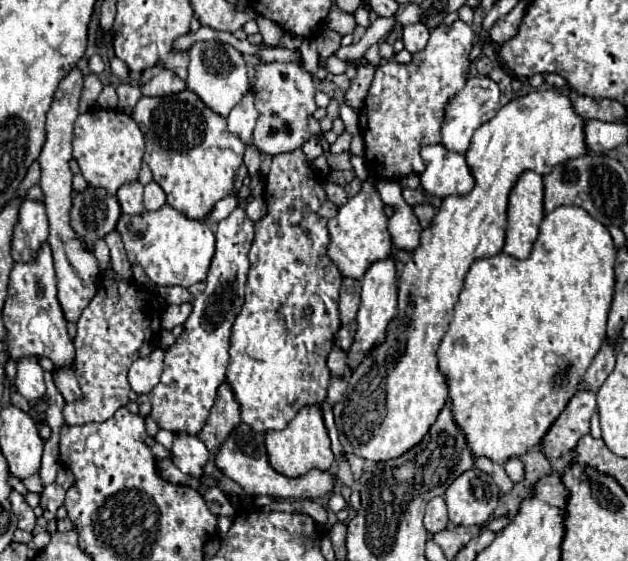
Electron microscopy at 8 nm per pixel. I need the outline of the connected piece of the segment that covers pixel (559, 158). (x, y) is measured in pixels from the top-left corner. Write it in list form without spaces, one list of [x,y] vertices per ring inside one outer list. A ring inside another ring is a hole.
[[[535,91],[511,99],[491,121],[483,123],[475,131],[471,147],[465,153],[467,165],[475,179],[473,191],[461,199],[443,199],[431,225],[423,229],[421,245],[411,253],[411,259],[399,277],[397,317],[391,321],[385,339],[363,357],[357,369],[353,369],[343,399],[333,407],[339,441],[345,453],[353,453],[369,461],[387,461],[407,453],[427,435],[447,403],[447,385],[437,369],[435,353],[453,319],[453,309],[459,301],[465,275],[477,259],[487,259],[501,253],[507,225],[507,197],[519,175],[529,169],[539,175],[547,175],[555,165],[587,153],[583,141],[583,123],[585,121],[575,115],[567,95],[555,91]]]

